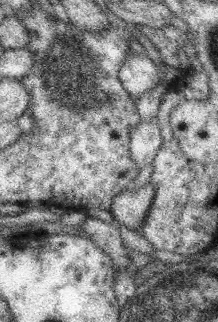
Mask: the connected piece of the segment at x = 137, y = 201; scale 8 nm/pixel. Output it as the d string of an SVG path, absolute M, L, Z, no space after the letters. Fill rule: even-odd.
M151 182L139 188L125 188L113 199L110 213L119 226L140 231L154 198L155 186Z

